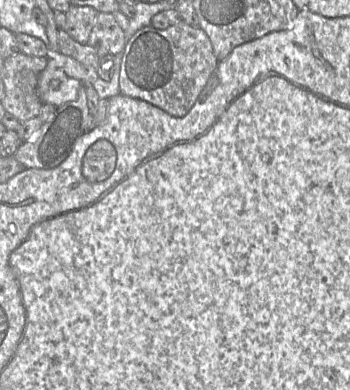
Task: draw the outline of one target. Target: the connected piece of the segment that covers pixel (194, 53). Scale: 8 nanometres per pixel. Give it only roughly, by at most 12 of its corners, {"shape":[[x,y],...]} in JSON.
{"shape":[[184,21],[127,40],[120,94],[185,116],[215,72]]}

